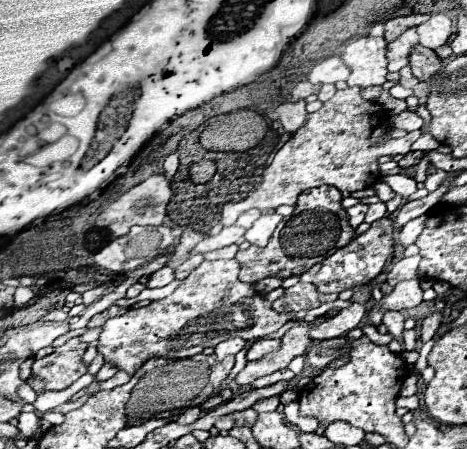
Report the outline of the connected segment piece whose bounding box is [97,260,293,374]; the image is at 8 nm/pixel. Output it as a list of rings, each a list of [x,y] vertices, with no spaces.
[[[203,260],[199,268],[195,268],[177,288],[173,294],[169,294],[163,300],[155,300],[141,308],[131,308],[123,316],[109,318],[103,326],[103,332],[99,336],[97,350],[105,356],[107,362],[113,362],[119,370],[125,370],[133,374],[147,356],[161,356],[161,358],[191,358],[207,346],[217,346],[219,342],[241,336],[243,340],[259,340],[275,334],[283,324],[291,322],[291,314],[279,314],[271,308],[271,302],[267,302],[261,294],[255,294],[253,286],[247,286],[239,282],[239,262],[237,260]]]

